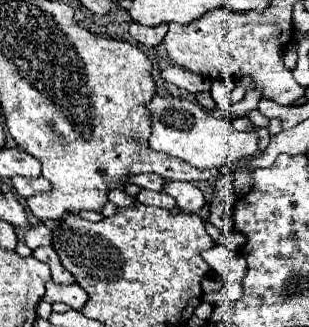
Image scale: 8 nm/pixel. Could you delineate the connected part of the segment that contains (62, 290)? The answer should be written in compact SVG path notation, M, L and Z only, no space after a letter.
M53 281L47 283L47 291L45 291L45 297L43 297L43 301L47 301L47 303L57 303L57 301L67 303L75 311L79 311L87 303L87 299L89 299L87 291L81 289L77 283L57 285Z

